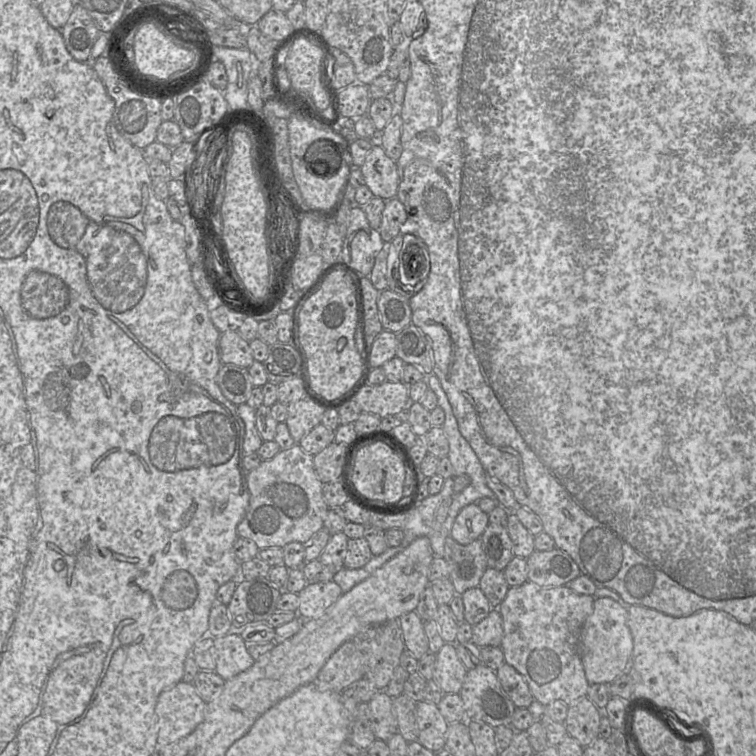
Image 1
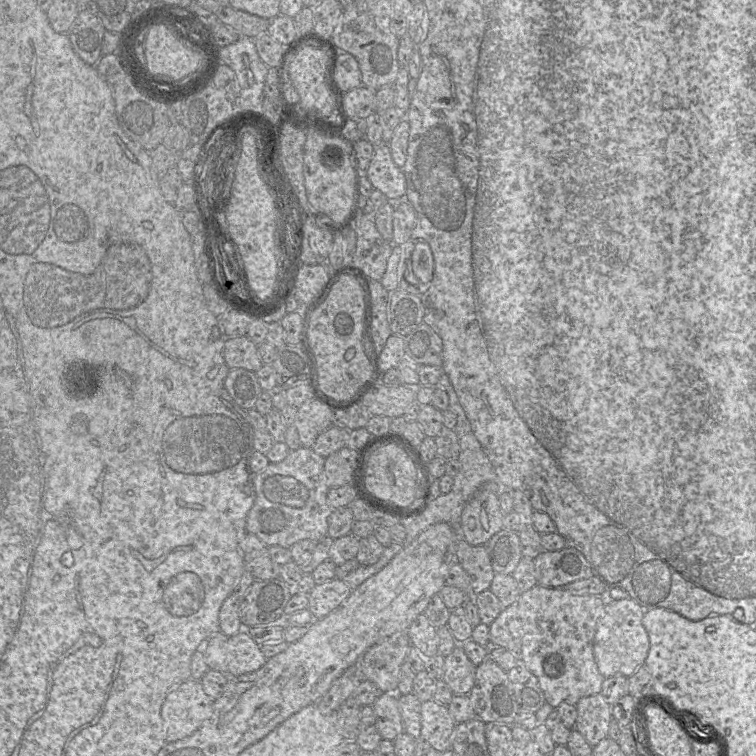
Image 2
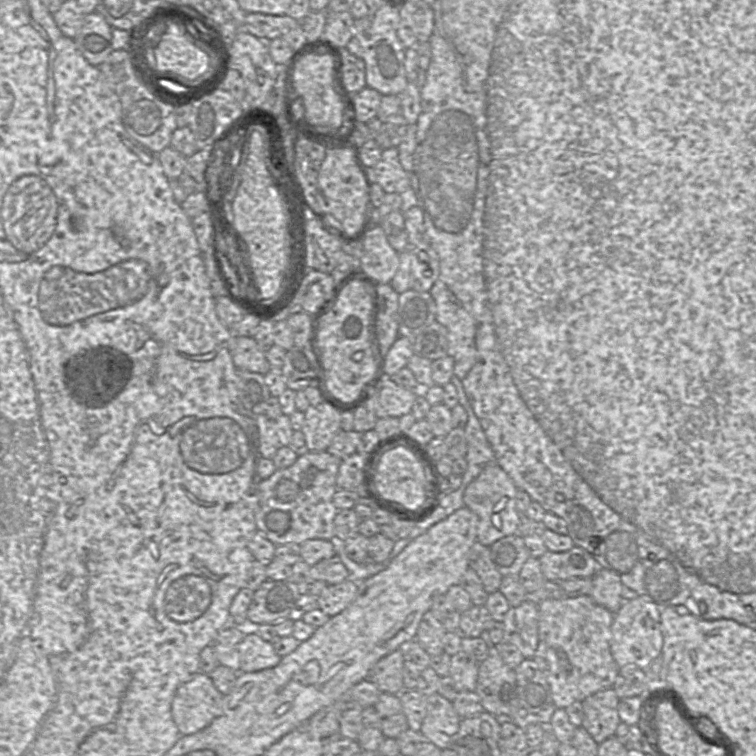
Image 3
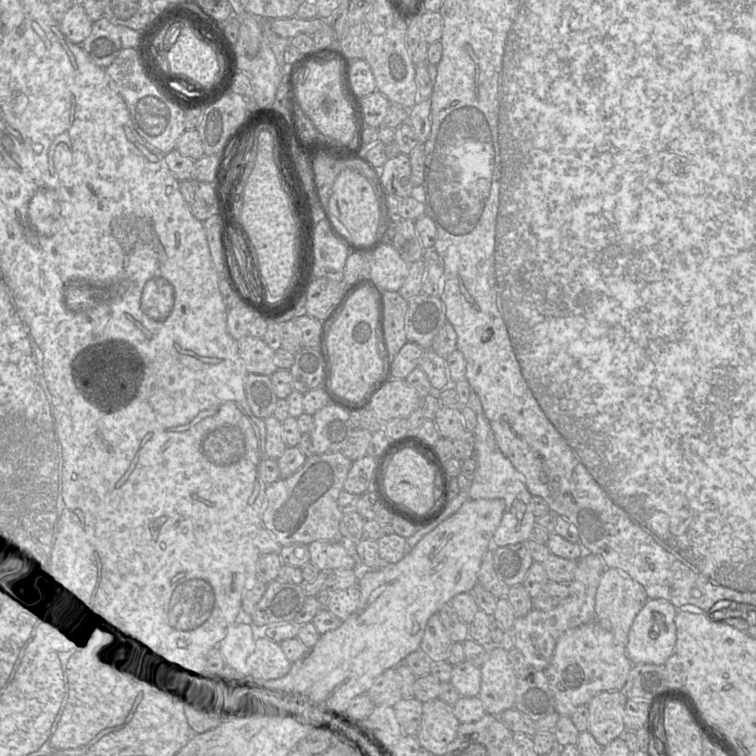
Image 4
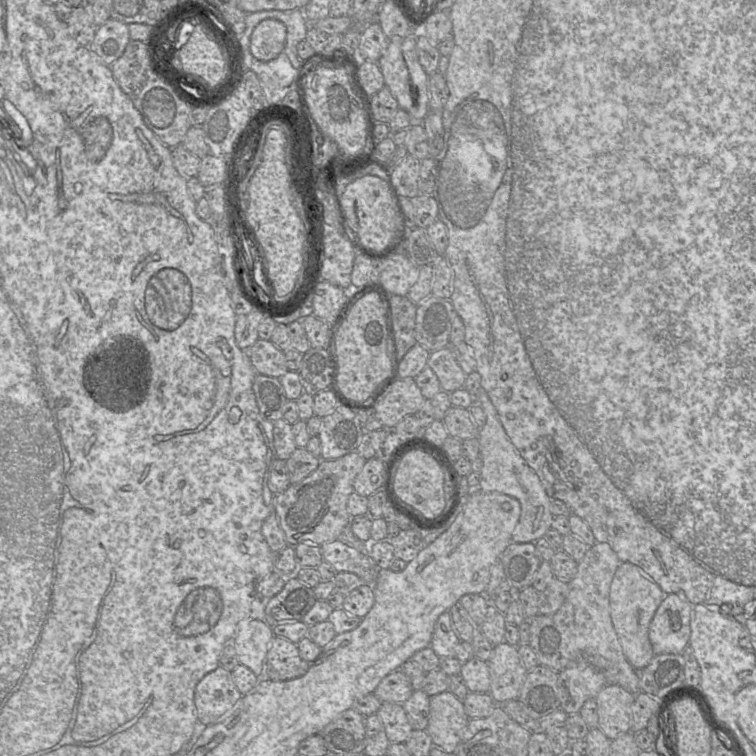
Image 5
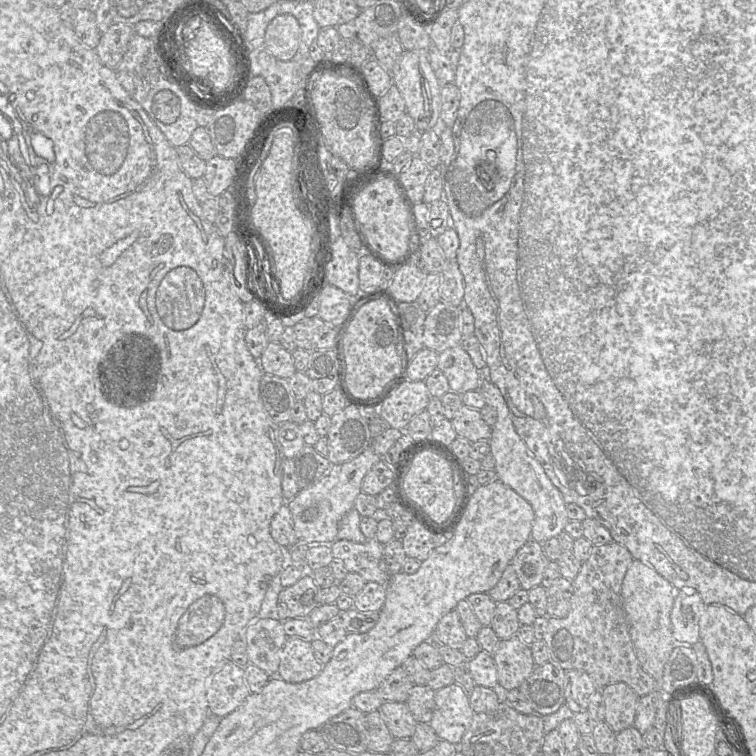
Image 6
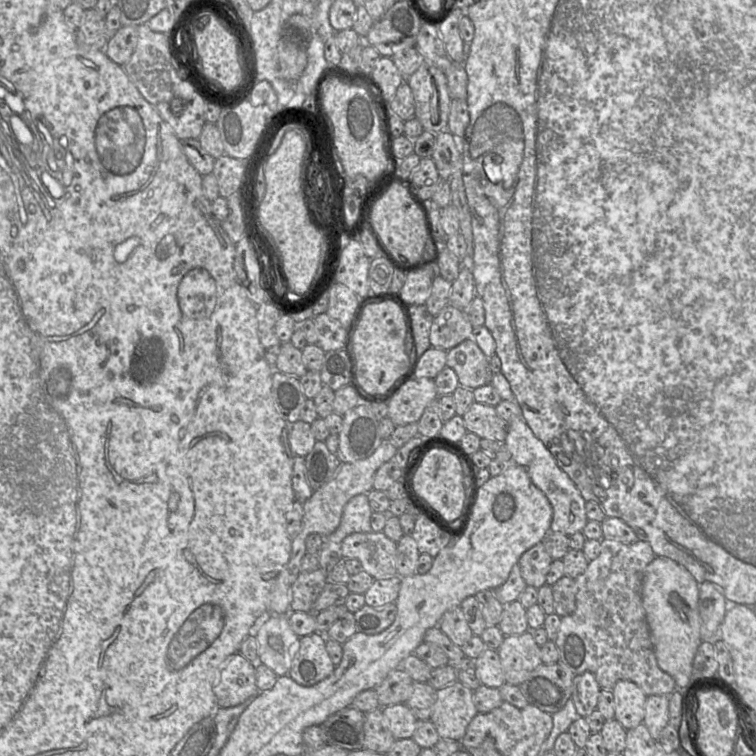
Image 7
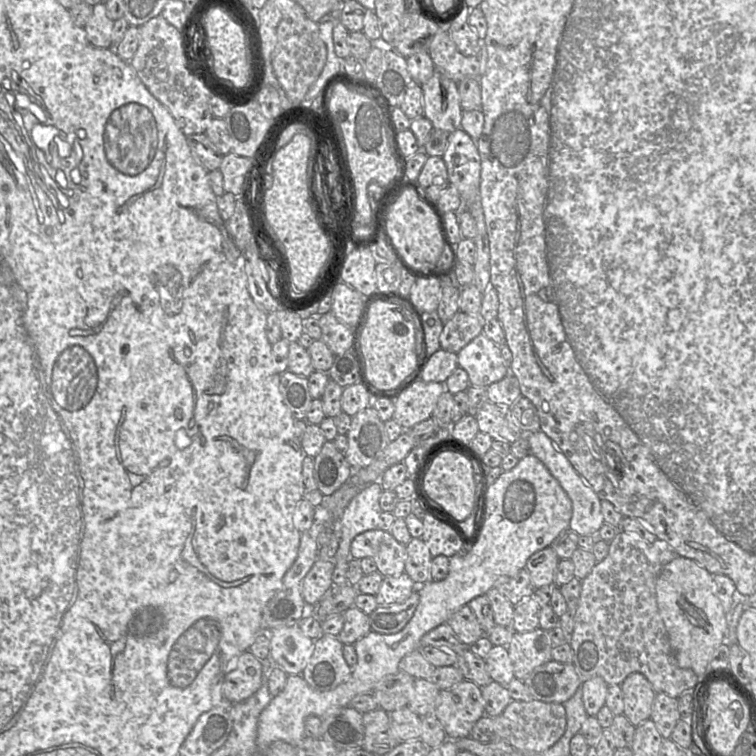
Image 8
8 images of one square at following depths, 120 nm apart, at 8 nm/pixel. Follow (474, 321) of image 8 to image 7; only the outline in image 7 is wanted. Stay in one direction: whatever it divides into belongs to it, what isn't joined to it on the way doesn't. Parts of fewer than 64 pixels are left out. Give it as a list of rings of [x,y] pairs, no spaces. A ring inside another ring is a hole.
[[[448,304],[433,319],[431,347],[448,351],[463,341],[472,339],[473,329],[466,311]]]

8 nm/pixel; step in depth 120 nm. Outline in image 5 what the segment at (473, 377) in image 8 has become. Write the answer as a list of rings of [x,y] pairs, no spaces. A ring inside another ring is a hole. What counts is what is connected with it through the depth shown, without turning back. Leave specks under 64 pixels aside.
[[[445,347],[430,353],[427,367],[436,374],[442,391],[452,393],[464,386],[467,374],[457,362],[452,347]]]

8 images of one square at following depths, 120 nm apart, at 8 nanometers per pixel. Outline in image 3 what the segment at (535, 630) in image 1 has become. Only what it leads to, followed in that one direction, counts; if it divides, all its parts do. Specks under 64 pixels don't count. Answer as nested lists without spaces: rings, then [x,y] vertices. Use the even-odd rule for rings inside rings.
[[[580,595],[564,599],[546,599],[538,603],[539,642],[533,659],[545,673],[552,695],[552,704],[565,709],[572,703],[583,702],[588,696],[611,688],[619,673],[611,650],[611,626],[614,614],[597,604],[590,595]]]

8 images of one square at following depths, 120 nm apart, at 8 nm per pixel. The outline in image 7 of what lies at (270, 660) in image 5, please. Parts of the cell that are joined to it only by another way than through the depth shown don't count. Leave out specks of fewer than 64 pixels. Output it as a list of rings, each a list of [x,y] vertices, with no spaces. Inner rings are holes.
[[[315,632],[300,637],[287,675],[302,686],[313,686],[329,677],[335,667],[326,649],[326,638]]]

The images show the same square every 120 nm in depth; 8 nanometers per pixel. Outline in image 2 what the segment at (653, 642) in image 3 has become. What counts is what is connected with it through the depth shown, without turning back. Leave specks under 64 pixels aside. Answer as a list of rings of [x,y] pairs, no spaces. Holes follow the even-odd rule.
[[[632,599],[608,600],[598,621],[594,638],[594,657],[600,673],[605,677],[630,677],[644,665],[650,642],[643,626],[645,608]]]

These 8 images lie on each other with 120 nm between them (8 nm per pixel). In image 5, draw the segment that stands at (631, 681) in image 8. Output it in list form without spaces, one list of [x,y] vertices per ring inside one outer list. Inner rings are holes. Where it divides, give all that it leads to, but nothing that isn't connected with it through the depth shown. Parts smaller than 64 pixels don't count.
[[[607,684],[597,694],[598,728],[611,741],[631,731],[635,695],[619,685]]]

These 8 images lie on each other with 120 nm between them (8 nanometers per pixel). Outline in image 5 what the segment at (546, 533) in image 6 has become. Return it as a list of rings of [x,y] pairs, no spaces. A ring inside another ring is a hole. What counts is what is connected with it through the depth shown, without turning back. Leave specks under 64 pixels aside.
[[[480,388],[474,397],[475,402],[483,408],[486,415],[486,422],[480,428],[477,436],[482,461],[479,490],[498,492],[517,499],[521,506],[521,514],[512,534],[512,543],[534,543],[544,537],[545,533],[551,528],[554,519],[551,513],[552,499],[547,494],[538,475],[528,466],[509,439],[488,394]]]

